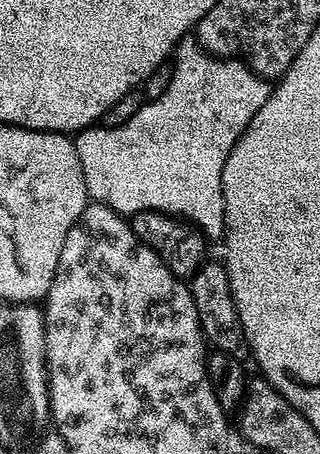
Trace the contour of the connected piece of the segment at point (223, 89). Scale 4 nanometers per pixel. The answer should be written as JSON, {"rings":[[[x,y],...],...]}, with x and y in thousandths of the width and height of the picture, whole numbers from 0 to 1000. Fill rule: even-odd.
{"rings":[[[578,86],[550,101],[534,150],[538,172],[519,205],[450,227],[391,275],[363,275],[353,284],[278,280],[234,295],[244,359],[256,359],[269,421],[297,449],[341,452],[378,474],[466,465],[569,474],[572,485],[609,496],[653,533],[684,533],[700,518],[694,368],[706,368],[706,350],[781,262],[794,262],[819,227],[831,227],[844,187],[759,134],[666,126],[600,86]]]}

